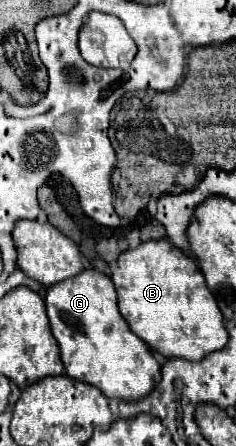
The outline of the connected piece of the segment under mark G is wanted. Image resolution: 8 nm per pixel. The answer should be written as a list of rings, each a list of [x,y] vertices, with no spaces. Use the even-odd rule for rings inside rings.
[[[87,268],[69,280],[49,286],[45,304],[47,304],[47,318],[51,322],[51,332],[61,348],[61,360],[65,364],[67,376],[93,384],[107,398],[119,398],[119,400],[139,400],[147,396],[161,380],[161,372],[159,372],[161,366],[153,358],[149,346],[131,332],[125,318],[117,310],[117,296],[115,296],[115,286],[111,282],[111,276],[95,268]]]

